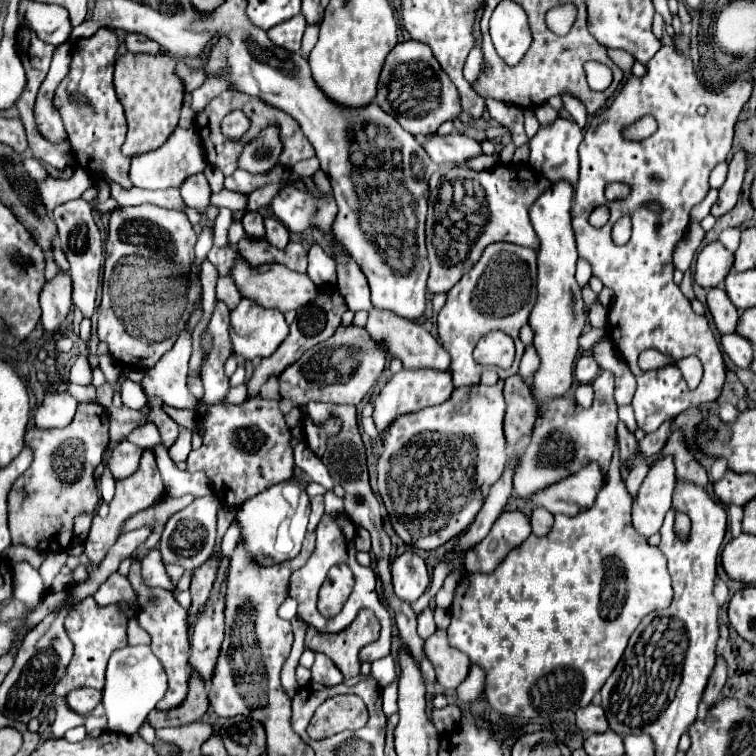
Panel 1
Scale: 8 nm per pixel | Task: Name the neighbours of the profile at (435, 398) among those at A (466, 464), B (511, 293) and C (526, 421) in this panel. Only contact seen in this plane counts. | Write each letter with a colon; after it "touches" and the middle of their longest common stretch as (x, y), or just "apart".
A: touches (418, 410)
B: touches (451, 378)
C: apart

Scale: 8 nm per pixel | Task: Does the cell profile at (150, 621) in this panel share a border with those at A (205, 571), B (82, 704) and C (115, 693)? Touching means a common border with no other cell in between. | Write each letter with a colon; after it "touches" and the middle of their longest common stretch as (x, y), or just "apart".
A: touches (188, 620)
B: apart
C: touches (165, 672)

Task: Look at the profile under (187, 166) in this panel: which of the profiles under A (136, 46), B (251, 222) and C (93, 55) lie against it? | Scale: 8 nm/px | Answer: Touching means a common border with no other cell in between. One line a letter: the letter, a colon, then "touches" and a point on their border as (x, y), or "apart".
A: apart
B: apart
C: touches (128, 172)

